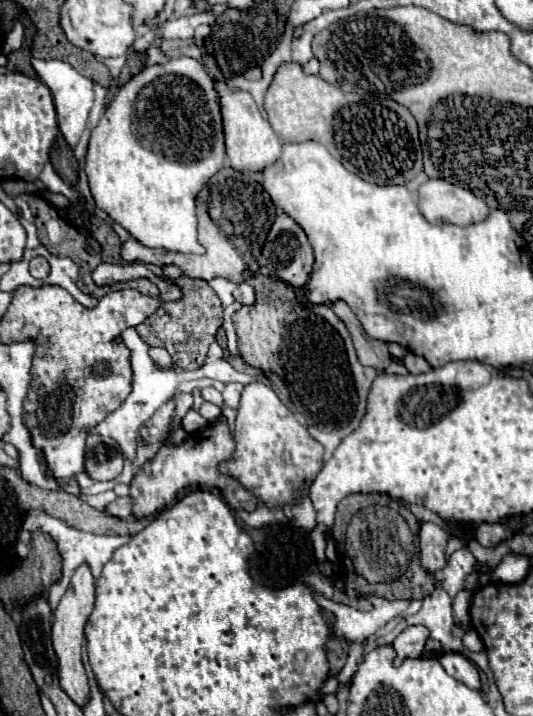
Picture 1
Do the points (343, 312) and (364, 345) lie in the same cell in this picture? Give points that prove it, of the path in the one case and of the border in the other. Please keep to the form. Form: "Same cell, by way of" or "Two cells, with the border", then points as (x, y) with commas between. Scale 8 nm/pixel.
Same cell, by way of (355, 329)

